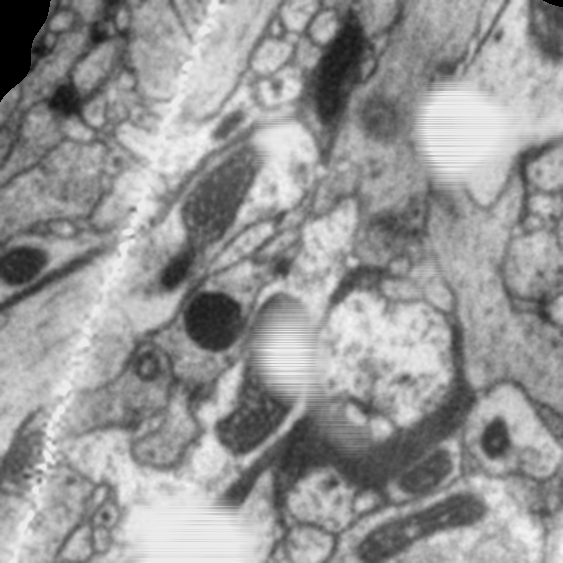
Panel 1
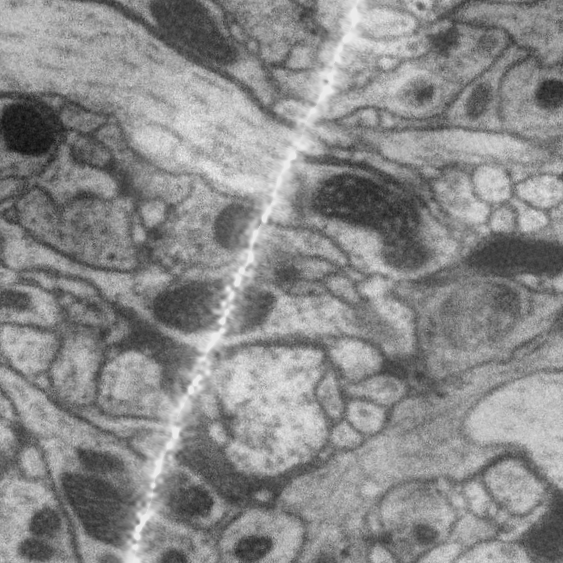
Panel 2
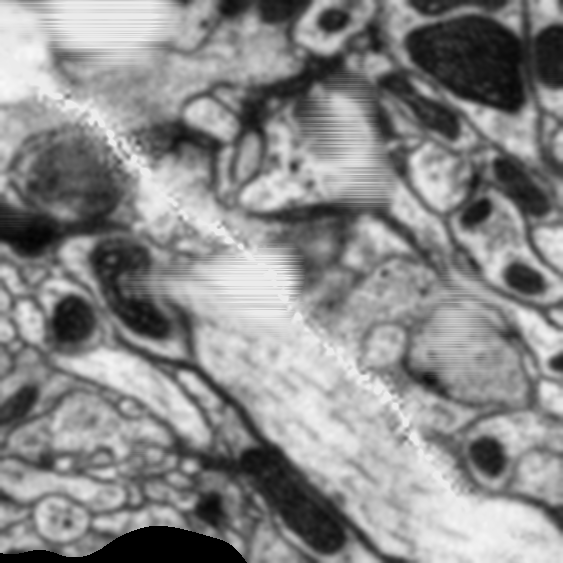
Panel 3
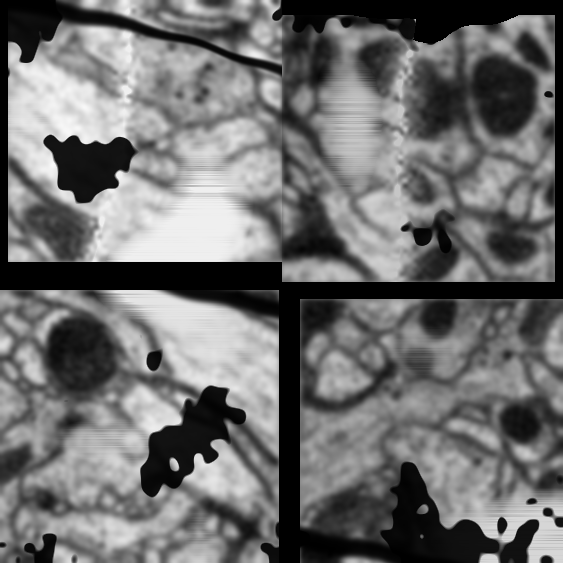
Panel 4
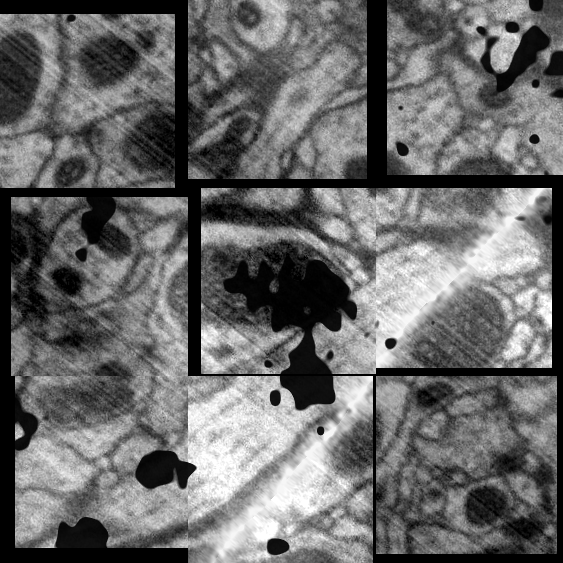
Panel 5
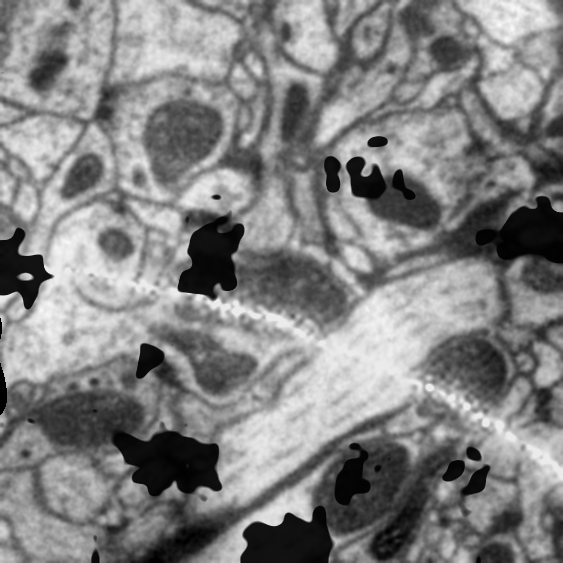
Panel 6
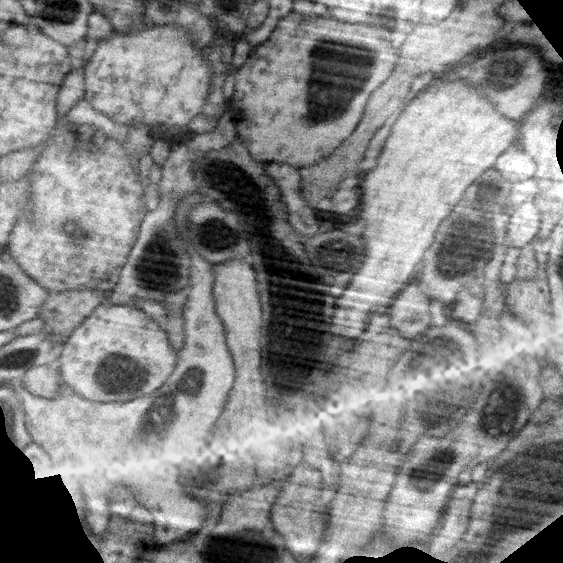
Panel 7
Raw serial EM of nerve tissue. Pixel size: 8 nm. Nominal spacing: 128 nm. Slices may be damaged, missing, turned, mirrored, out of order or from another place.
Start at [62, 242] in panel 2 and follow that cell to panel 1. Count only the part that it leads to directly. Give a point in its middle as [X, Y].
[163, 445]

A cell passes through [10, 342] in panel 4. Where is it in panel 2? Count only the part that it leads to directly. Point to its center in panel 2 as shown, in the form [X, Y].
[544, 190]

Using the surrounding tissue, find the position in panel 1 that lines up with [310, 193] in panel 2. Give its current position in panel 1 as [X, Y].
[202, 218]

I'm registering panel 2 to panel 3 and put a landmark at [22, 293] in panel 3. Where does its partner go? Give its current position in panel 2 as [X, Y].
[509, 196]

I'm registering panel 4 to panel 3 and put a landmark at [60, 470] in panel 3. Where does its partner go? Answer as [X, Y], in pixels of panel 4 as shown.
[79, 506]

